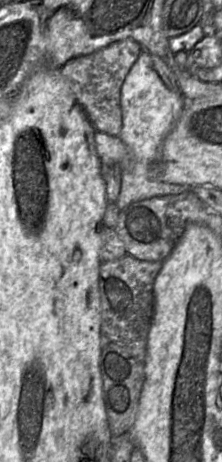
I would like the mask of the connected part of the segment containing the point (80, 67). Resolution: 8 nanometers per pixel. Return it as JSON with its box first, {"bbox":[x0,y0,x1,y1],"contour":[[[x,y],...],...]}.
{"bbox":[61,39,143,136],"contour":[[[131,39],[113,42],[91,54],[70,59],[61,69],[77,102],[98,132],[118,136],[122,128],[121,88],[143,48]]]}

